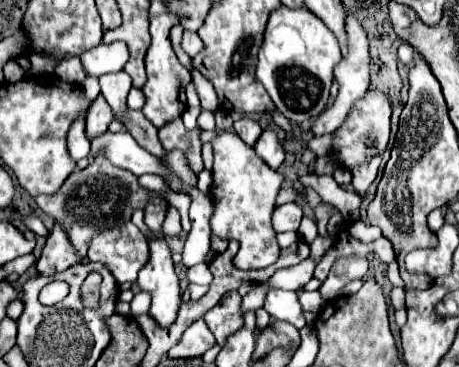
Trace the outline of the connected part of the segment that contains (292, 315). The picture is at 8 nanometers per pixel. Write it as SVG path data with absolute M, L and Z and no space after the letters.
M271 289L265 299L265 311L277 321L287 321L297 329L305 327L305 315L297 299L297 291Z

